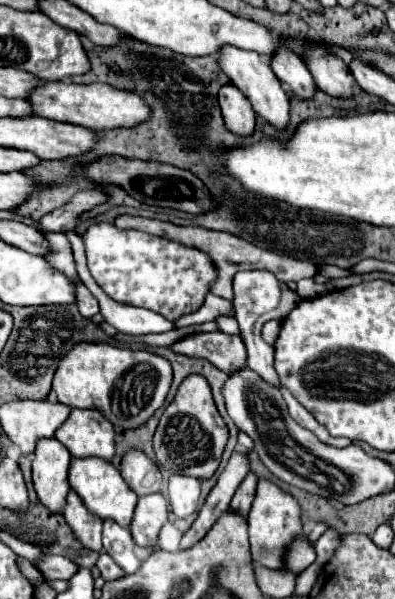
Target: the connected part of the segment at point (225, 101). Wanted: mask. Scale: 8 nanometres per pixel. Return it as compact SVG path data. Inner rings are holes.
M227 85L219 91L219 105L223 111L225 127L229 127L231 133L239 137L253 135L255 131L255 111L251 103L245 99L245 95L235 87Z

